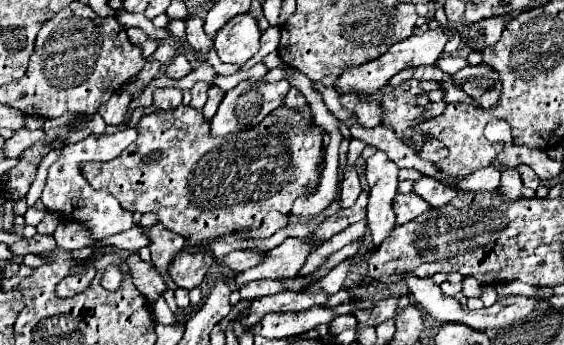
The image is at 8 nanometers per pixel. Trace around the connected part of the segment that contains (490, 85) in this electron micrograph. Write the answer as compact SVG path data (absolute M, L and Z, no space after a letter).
M466 65L464 69L460 69L454 79L462 85L462 89L472 95L484 109L492 109L496 107L498 99L500 99L500 91L502 91L502 83L500 83L500 75L496 71L492 71L490 67L474 67L474 65Z

